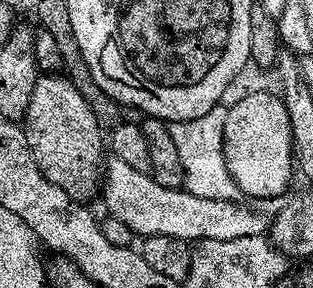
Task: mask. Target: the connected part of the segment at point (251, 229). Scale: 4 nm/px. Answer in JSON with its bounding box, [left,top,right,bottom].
[102,160,270,243]

